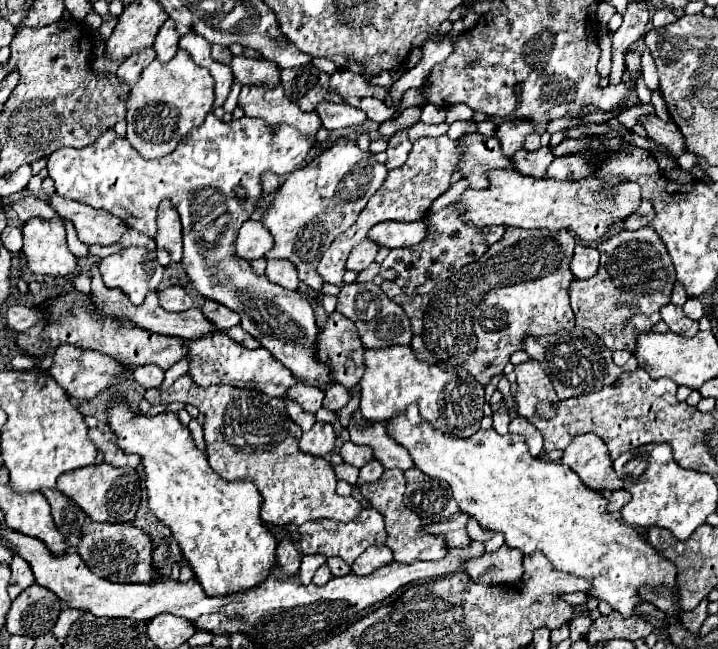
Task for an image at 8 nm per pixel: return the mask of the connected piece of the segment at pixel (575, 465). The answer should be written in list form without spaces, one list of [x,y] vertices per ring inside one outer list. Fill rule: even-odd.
[[[596,434],[576,436],[562,454],[562,464],[570,466],[590,490],[620,490],[622,480],[612,468],[606,444]]]

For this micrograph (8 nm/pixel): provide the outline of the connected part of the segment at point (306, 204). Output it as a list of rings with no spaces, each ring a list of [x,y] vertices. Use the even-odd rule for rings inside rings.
[[[350,138],[336,140],[330,148],[318,154],[312,162],[292,172],[286,182],[278,188],[274,202],[264,212],[264,226],[274,234],[274,248],[266,260],[288,258],[298,268],[298,278],[312,290],[322,290],[324,280],[316,272],[316,266],[336,236],[346,232],[364,210],[368,198],[386,180],[388,168],[374,158],[370,152],[358,148]]]

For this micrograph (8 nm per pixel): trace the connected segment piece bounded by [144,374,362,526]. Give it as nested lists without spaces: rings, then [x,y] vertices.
[[[186,374],[180,376],[170,388],[146,390],[144,398],[150,404],[170,404],[182,402],[196,406],[204,416],[204,438],[206,454],[210,466],[228,480],[248,478],[252,480],[262,498],[262,520],[274,526],[304,524],[308,520],[332,518],[336,522],[352,520],[360,514],[362,506],[354,498],[344,498],[336,494],[336,476],[328,460],[304,454],[298,448],[302,430],[290,420],[286,412],[286,402],[282,398],[272,398],[250,388],[232,386],[208,386],[200,388],[192,384]]]

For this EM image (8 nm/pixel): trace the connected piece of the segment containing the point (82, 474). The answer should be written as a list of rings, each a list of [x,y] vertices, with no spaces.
[[[108,462],[66,472],[64,476],[60,476],[56,488],[70,496],[70,500],[76,500],[76,504],[80,504],[80,508],[96,522],[134,522],[142,498],[138,472],[130,466],[116,468]]]

